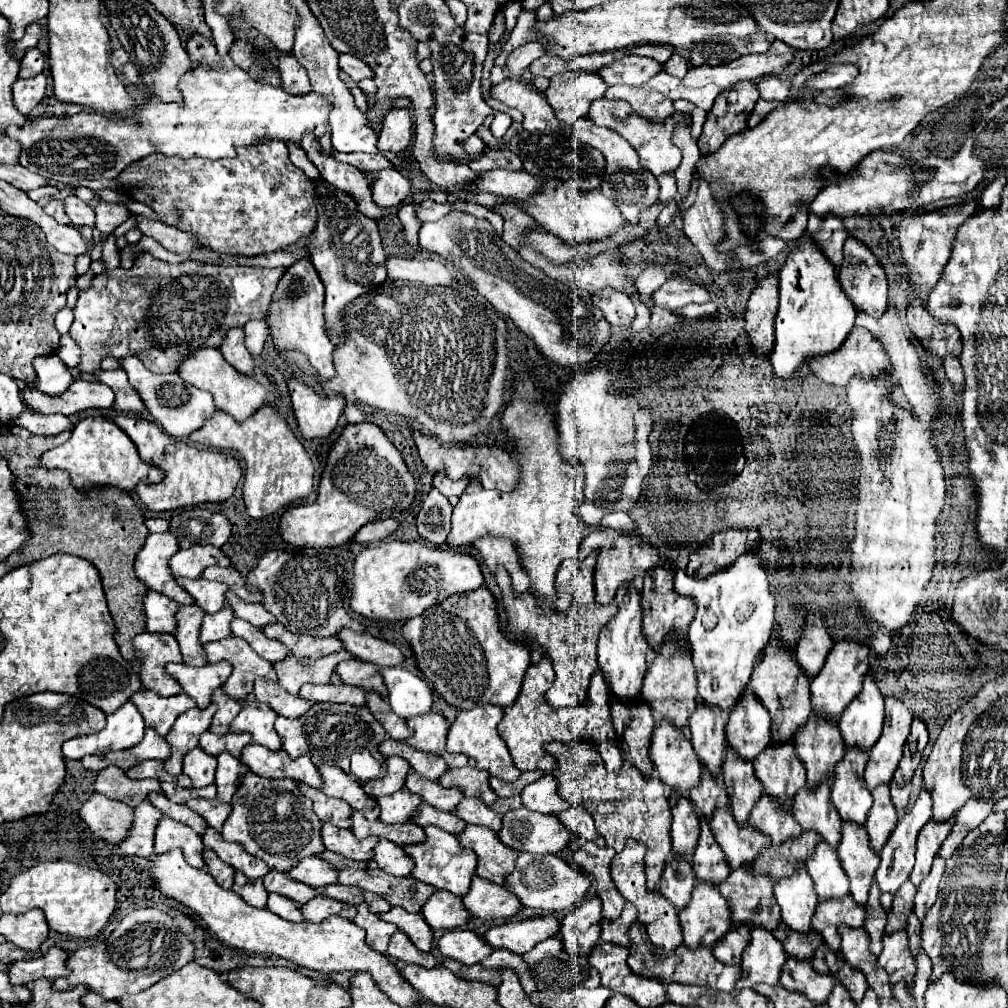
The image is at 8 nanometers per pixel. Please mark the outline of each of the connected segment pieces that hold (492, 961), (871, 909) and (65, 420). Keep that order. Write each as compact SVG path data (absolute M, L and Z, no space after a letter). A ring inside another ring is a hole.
M495 949L487 959L481 961L481 965L485 969L513 969L517 973L519 983L525 989L525 993L533 993L537 989L535 981L531 979L529 965L517 953L511 953L511 951L505 951L505 949Z
M877 883L871 885L869 891L869 901L867 901L867 917L865 917L865 931L869 933L869 951L873 955L881 953L881 939L885 935L885 925L887 925L887 911L879 903L879 887Z
M23 411L17 419L15 425L31 431L33 435L59 435L61 431L71 431L73 423L69 417L65 415L41 415L41 413L31 413L31 411Z

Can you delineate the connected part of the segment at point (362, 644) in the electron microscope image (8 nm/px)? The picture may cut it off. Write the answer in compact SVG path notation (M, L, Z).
M343 627L343 631L337 633L337 637L343 641L345 651L349 651L355 659L361 661L369 661L385 667L385 665L401 665L405 659L395 645L373 637L371 633L355 633Z

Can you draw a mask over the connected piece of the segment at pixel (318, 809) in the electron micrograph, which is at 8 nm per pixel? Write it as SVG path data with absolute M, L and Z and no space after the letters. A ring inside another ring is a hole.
M299 781L299 787L305 797L311 797L311 801L315 805L315 813L321 821L331 823L335 827L349 827L349 815L351 815L349 803L345 803L343 799L327 797L323 791L313 789L301 781Z

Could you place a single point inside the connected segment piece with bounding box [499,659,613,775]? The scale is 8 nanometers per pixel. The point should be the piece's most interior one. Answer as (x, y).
(528, 725)

